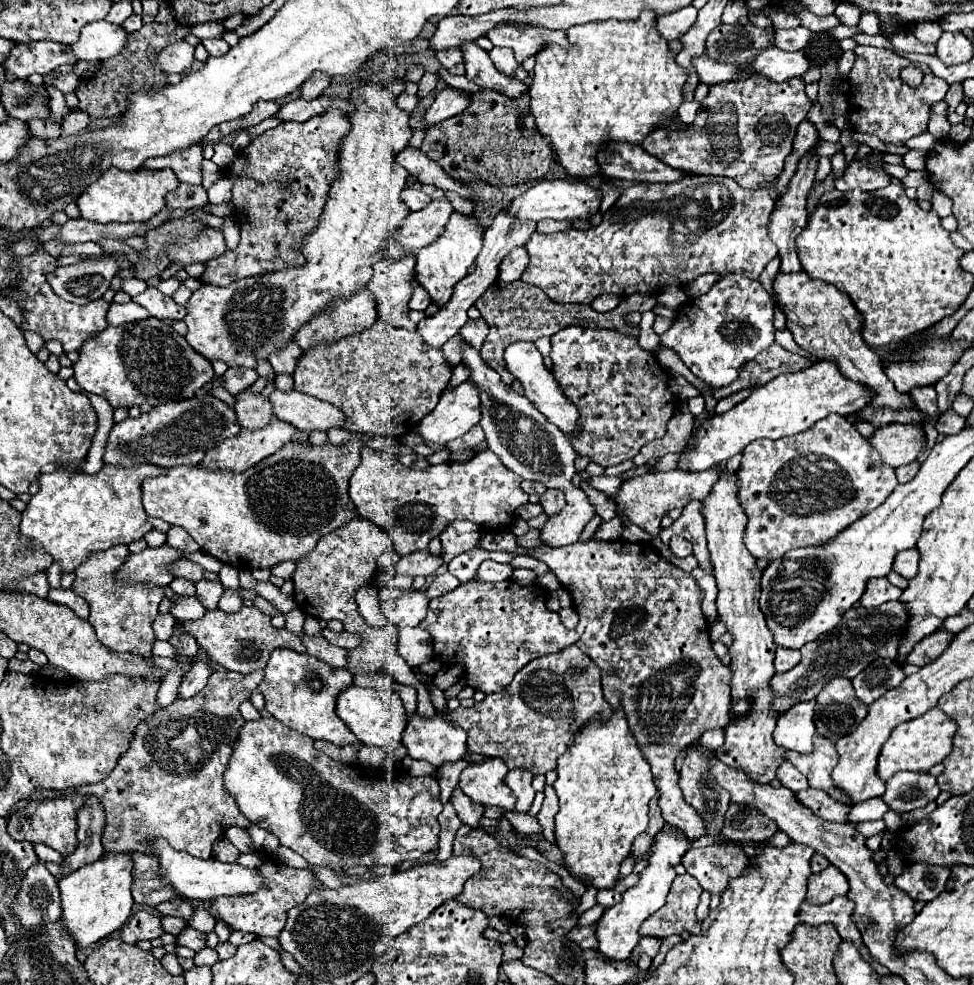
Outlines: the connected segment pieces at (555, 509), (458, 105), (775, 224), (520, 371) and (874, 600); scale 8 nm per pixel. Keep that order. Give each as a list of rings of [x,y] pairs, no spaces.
[[[547,489],[541,495],[539,503],[543,505],[543,509],[545,509],[547,515],[555,515],[555,513],[559,513],[565,507],[565,495],[559,489]]]
[[[445,87],[437,93],[437,99],[425,113],[425,125],[431,127],[435,123],[441,123],[449,117],[455,117],[463,113],[471,103],[471,93],[455,89],[455,87]]]
[[[807,151],[801,159],[799,159],[799,167],[795,177],[789,183],[789,191],[777,201],[775,205],[775,213],[771,215],[771,225],[769,225],[769,235],[773,239],[773,243],[779,247],[779,257],[781,257],[781,271],[785,273],[793,273],[793,271],[801,271],[801,263],[799,263],[799,255],[797,255],[797,235],[807,227],[807,193],[815,183],[815,171],[817,171],[817,161],[819,155],[811,151]]]
[[[531,341],[511,343],[511,345],[505,349],[503,358],[505,363],[507,363],[507,369],[509,369],[509,371],[513,373],[513,377],[523,385],[525,397],[527,397],[553,425],[557,425],[557,427],[559,427],[563,433],[567,433],[567,435],[577,435],[577,433],[581,433],[577,407],[573,405],[571,399],[565,397],[563,389],[561,389],[561,385],[557,383],[557,379],[553,377],[553,373],[545,369],[543,357],[541,357],[541,353],[537,351],[537,347],[535,347]]]
[[[881,577],[881,579],[871,579],[869,581],[869,587],[865,589],[865,595],[861,597],[861,605],[871,609],[871,607],[879,607],[881,603],[887,603],[887,601],[897,601],[901,597],[901,589],[893,587],[887,577]]]

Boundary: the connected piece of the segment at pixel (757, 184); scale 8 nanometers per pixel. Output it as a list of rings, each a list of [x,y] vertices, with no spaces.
[[[793,77],[785,83],[767,83],[767,79],[741,79],[737,83],[719,83],[709,87],[709,95],[701,101],[697,117],[691,125],[669,129],[659,127],[653,135],[647,135],[641,147],[655,155],[661,163],[683,171],[685,175],[721,175],[731,177],[745,189],[763,189],[773,183],[783,171],[783,161],[791,153],[791,145],[797,133],[797,125],[807,117],[811,101],[805,95],[805,83],[801,77]]]

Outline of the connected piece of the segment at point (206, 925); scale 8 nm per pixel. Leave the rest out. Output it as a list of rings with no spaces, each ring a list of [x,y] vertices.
[[[195,907],[195,913],[193,913],[193,921],[189,921],[189,925],[197,931],[203,931],[203,933],[211,933],[213,927],[215,927],[215,917],[203,909],[203,907]]]

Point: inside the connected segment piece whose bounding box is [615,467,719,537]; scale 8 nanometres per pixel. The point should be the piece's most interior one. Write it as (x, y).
(644, 501)

